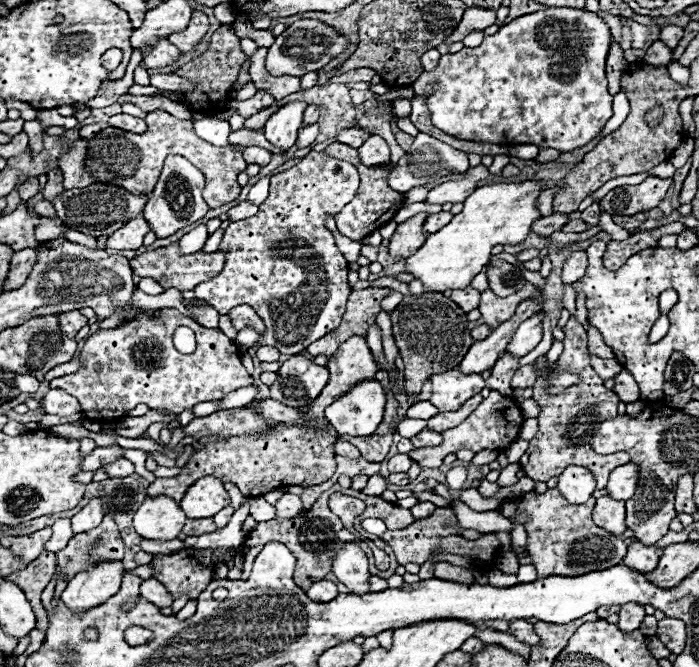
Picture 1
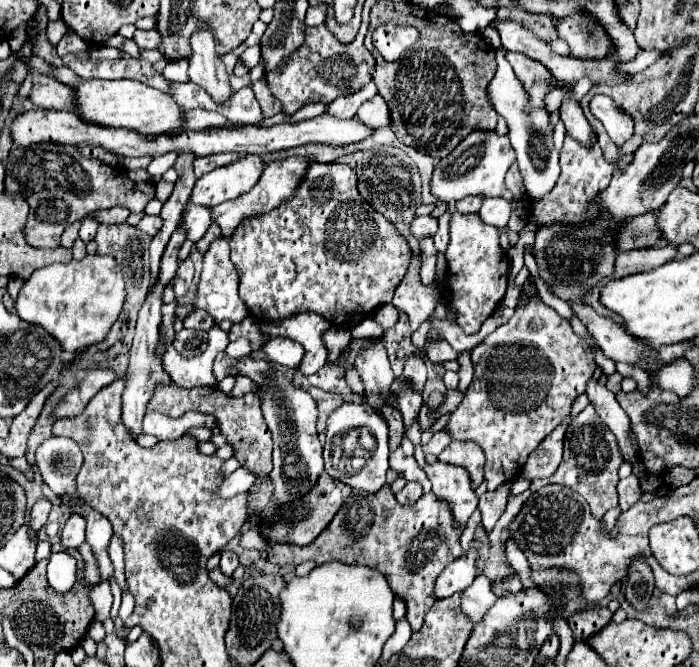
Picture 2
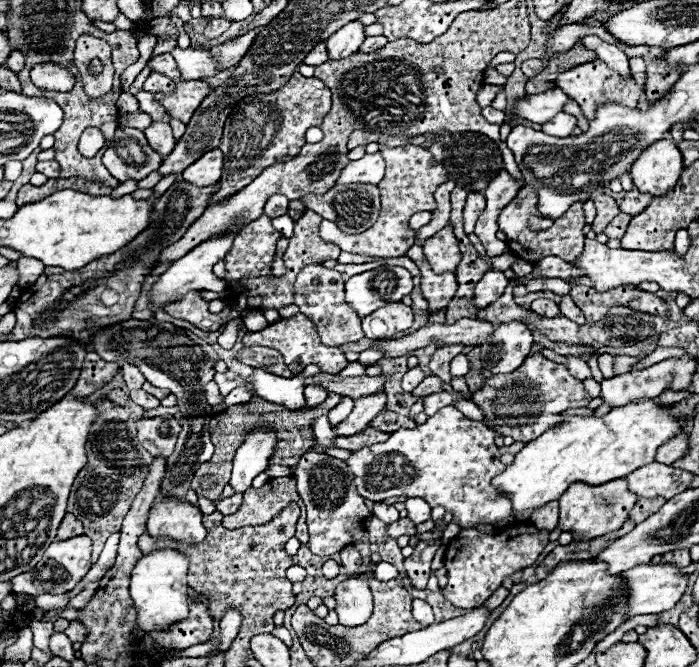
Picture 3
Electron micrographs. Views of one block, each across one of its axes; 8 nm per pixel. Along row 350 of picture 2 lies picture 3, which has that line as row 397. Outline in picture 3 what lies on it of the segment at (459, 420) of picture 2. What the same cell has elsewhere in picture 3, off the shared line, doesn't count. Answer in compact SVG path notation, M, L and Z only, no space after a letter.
M540 352L530 354L516 372L494 374L478 392L472 394L472 402L482 408L484 420L494 426L494 432L512 436L516 442L524 444L552 428L552 424L558 424L562 412L570 408L586 408L590 400L592 398L584 384L576 380L566 366L544 358Z

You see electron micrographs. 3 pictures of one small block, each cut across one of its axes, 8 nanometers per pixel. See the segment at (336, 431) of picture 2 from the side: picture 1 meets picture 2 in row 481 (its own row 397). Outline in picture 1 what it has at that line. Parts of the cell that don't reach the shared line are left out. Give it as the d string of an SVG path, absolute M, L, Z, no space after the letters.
M362 380L354 384L344 396L336 398L326 410L326 420L338 434L366 436L376 432L384 416L386 394L378 380Z

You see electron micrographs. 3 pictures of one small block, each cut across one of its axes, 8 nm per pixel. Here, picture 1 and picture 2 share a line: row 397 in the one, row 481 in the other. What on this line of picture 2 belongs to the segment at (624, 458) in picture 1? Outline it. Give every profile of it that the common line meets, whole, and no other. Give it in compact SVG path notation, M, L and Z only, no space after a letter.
M588 404L576 418L572 418L572 422L566 430L564 460L560 462L558 470L550 478L534 480L530 484L530 490L536 492L538 488L552 484L552 482L564 484L564 486L580 492L588 500L594 518L602 518L610 508L618 506L616 484L618 484L620 464L622 464L622 460L620 460L620 448L616 448L616 438L612 436L612 432L608 432L608 428L604 428L604 424L596 416L596 410L592 408L592 404Z

